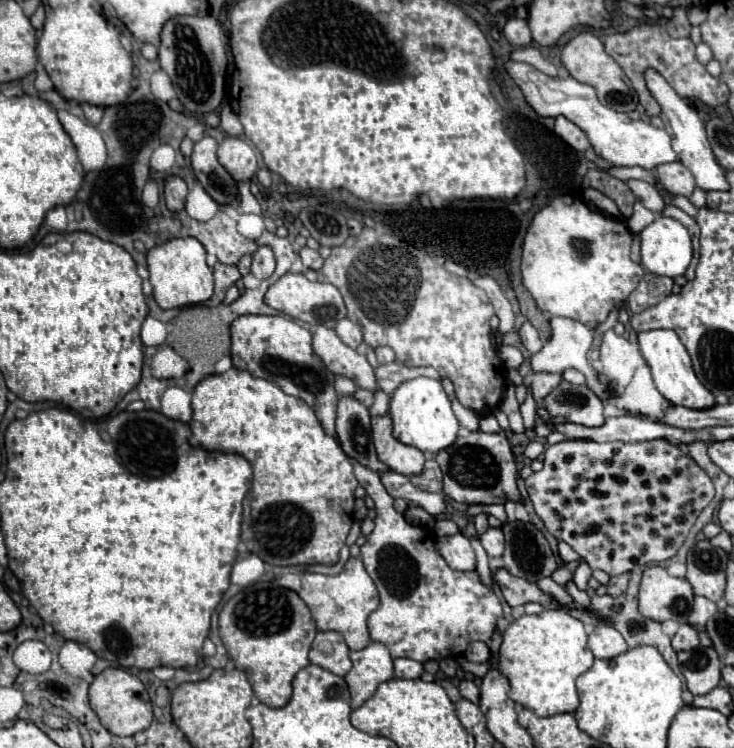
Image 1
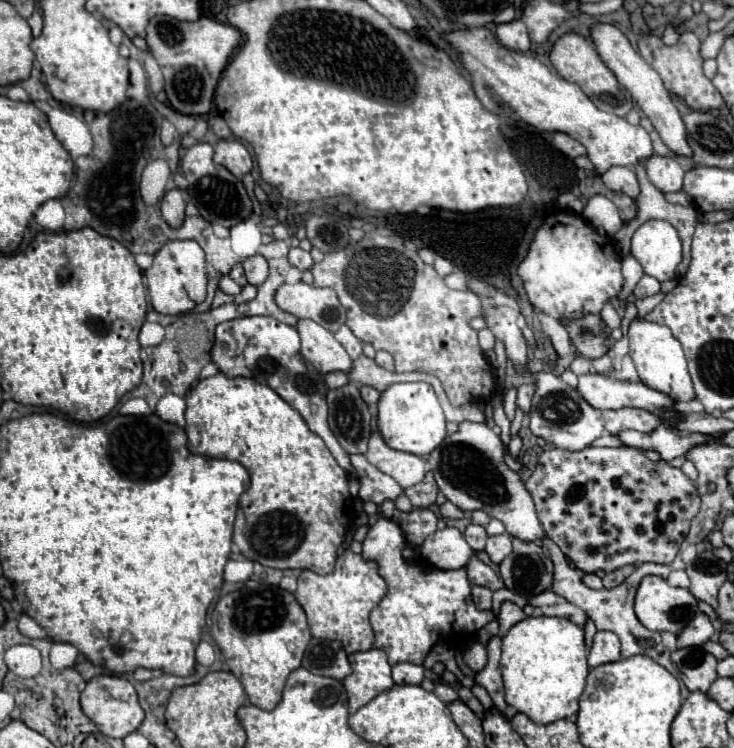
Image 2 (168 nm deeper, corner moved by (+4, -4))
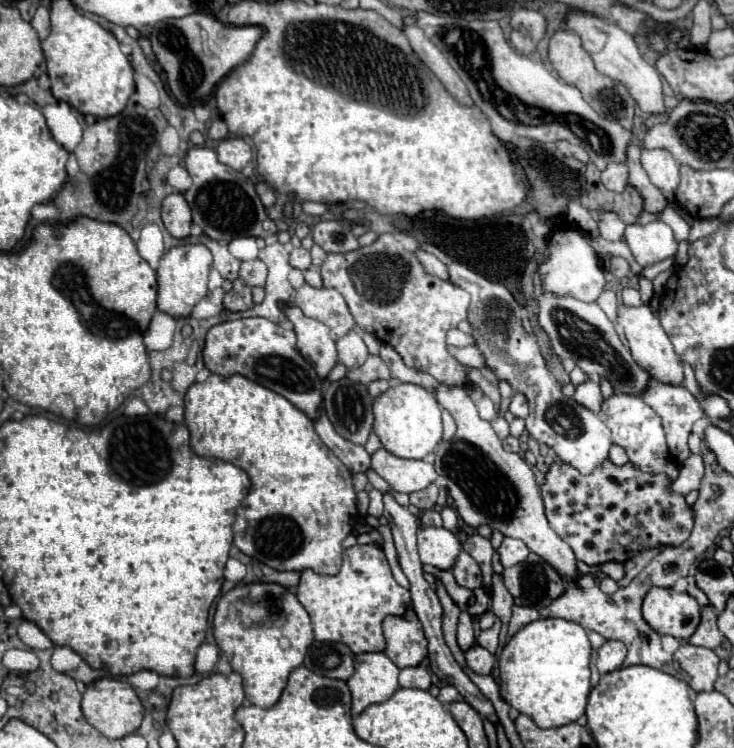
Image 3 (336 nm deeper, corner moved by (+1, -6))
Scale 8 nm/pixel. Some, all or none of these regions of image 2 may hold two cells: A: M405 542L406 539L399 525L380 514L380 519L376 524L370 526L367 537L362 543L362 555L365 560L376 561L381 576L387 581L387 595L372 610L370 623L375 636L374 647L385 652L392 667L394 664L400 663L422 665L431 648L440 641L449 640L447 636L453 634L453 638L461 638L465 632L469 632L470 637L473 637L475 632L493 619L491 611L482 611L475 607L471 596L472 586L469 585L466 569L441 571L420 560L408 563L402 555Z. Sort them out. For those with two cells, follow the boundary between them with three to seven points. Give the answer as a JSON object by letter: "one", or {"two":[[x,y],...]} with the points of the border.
{"A":"one"}

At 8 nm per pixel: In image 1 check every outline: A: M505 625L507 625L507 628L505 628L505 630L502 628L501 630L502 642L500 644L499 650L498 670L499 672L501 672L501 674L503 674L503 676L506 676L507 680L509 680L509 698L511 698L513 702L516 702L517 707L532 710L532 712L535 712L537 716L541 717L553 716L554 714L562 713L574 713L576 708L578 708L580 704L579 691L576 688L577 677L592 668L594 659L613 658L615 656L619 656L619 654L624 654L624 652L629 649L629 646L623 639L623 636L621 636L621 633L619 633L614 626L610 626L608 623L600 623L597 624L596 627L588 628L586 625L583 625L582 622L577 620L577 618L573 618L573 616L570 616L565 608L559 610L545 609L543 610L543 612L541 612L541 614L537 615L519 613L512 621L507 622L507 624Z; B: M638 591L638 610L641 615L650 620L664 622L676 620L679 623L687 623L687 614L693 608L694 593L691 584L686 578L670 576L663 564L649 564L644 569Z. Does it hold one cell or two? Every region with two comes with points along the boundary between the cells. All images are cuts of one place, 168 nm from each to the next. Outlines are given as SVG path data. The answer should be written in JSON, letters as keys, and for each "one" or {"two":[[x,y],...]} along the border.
{"A":{"two":[[588,628],[587,648],[594,658]]},"B":"one"}

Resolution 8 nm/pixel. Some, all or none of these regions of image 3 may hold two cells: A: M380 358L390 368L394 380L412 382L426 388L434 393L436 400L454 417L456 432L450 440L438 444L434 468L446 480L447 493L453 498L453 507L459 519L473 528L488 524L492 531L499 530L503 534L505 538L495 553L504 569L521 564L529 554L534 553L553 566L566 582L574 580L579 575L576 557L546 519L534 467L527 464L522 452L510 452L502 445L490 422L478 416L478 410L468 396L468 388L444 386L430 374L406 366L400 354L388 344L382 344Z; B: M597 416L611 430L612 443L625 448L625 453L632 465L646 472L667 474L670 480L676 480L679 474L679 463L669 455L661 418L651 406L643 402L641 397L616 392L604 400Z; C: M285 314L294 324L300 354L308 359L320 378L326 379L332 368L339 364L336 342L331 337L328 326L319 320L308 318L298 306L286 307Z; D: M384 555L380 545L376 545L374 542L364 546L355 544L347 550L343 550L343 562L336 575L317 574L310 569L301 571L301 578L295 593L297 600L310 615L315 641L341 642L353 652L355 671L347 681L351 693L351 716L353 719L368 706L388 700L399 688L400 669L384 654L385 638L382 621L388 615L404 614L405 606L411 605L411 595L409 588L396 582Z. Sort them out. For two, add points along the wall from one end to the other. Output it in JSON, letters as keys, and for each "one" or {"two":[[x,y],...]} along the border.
{"A":{"two":[[505,537],[518,538],[530,553]]},"B":"one","C":"one","D":{"two":[[383,651],[369,651],[353,655]]}}

